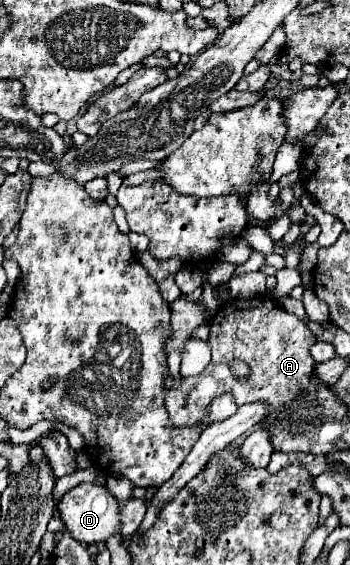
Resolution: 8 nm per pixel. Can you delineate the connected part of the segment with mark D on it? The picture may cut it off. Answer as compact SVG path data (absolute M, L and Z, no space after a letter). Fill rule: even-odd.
M80 483L62 495L56 503L56 513L70 531L70 535L80 543L100 543L120 531L120 509L118 501L108 493L104 485L96 483Z

